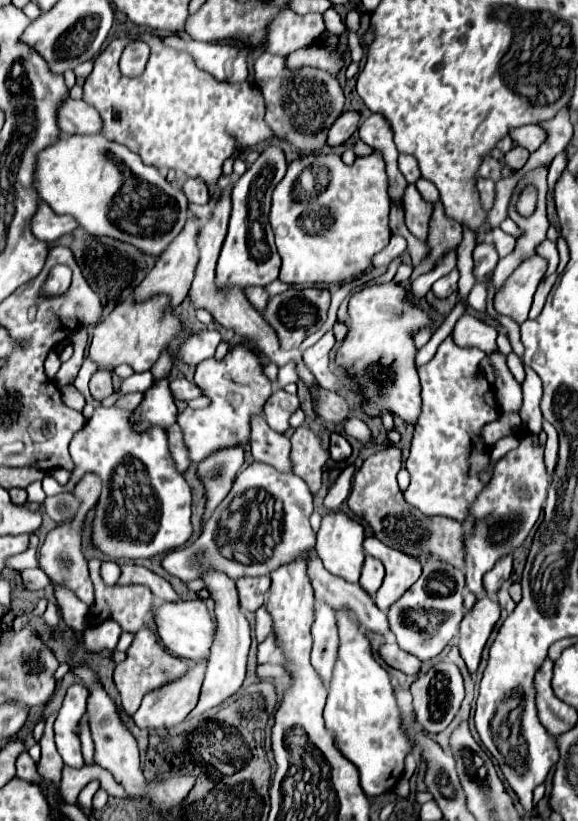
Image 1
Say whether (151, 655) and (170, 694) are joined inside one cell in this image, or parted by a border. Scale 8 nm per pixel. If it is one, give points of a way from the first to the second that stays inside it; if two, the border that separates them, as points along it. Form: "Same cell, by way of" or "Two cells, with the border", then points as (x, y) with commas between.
Two cells, with the border (143, 700), (147, 693), (154, 692), (155, 689), (162, 687), (164, 684), (170, 684), (171, 681), (178, 680), (189, 669)

